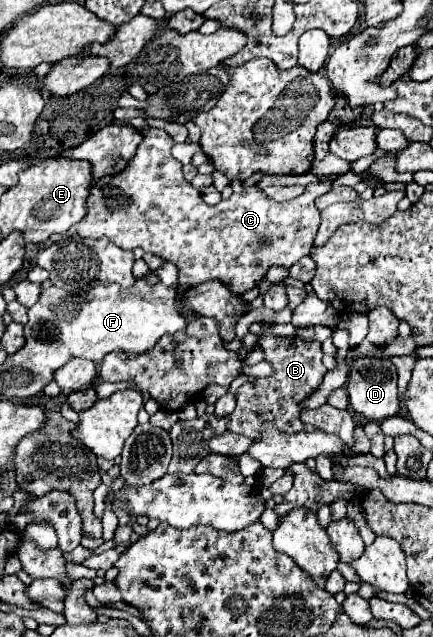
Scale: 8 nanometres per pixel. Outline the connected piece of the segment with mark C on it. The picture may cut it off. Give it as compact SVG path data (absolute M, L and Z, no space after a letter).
M146 129L142 131L144 139L138 145L136 155L128 163L128 169L116 177L104 177L104 181L96 181L90 187L88 201L86 201L86 217L76 223L66 237L90 237L100 239L108 237L120 249L136 249L142 247L146 253L154 253L164 261L174 263L180 269L180 285L194 287L204 281L218 279L220 283L228 285L234 295L242 295L256 285L260 285L266 277L266 271L272 265L292 267L302 257L310 255L314 245L318 227L320 227L320 211L316 209L316 197L328 193L332 189L332 181L338 175L322 177L320 183L310 183L306 191L290 199L288 203L278 203L268 199L258 187L244 187L242 181L232 181L232 197L220 201L218 205L206 205L200 191L194 189L182 175L182 165L170 155L174 145L172 137L164 129Z

